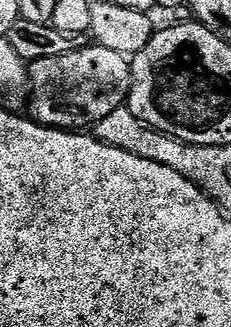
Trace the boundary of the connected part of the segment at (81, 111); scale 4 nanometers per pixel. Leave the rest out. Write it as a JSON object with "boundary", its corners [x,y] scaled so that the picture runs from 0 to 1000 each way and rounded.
{"boundary":[[[416,131],[385,141],[338,144],[312,162],[242,174],[238,180],[169,180],[121,202],[126,257],[134,263],[134,321],[143,309],[139,367],[169,382],[208,382],[221,394],[277,394],[286,401],[368,401],[411,388],[481,339],[528,330],[558,306],[558,269],[576,217],[554,171],[515,156],[481,156],[463,144]]]}

